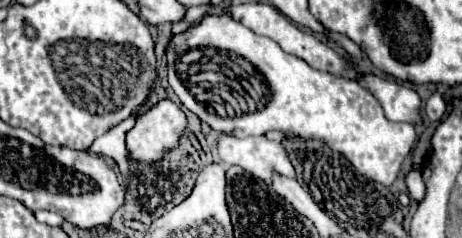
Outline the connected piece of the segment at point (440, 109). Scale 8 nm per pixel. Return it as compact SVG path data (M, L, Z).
M436 92L430 96L430 100L426 102L426 116L432 120L432 122L438 122L446 112L446 104L444 104L444 98Z

